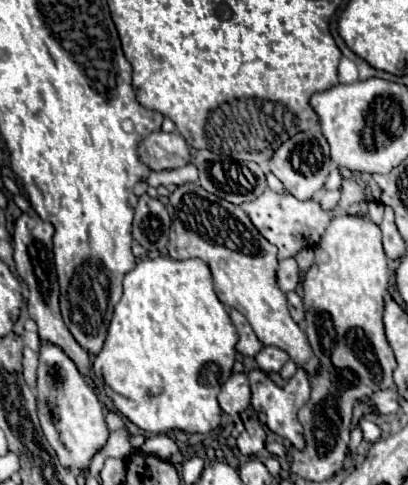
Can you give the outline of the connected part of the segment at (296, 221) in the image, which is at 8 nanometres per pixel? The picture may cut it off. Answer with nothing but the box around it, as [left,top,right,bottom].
[242,190,332,260]

